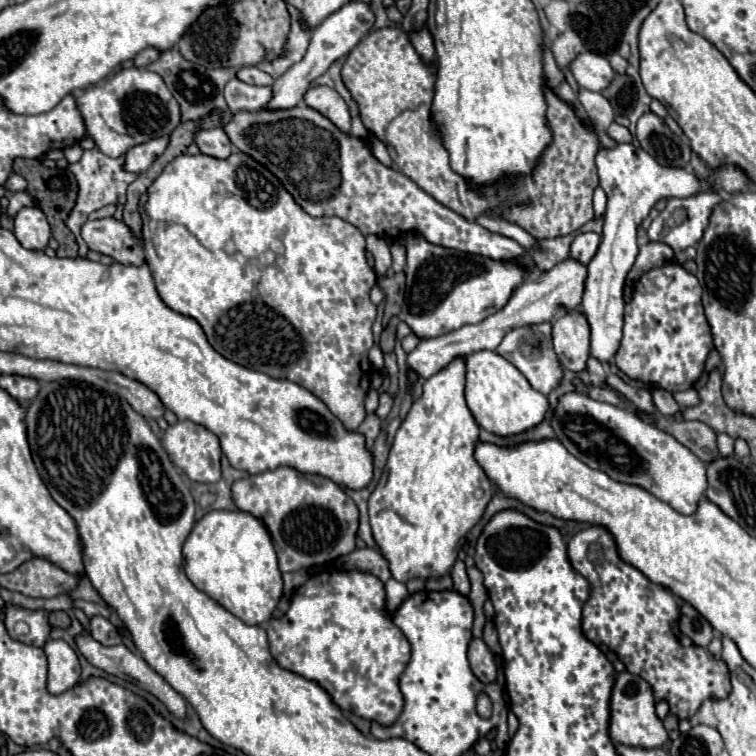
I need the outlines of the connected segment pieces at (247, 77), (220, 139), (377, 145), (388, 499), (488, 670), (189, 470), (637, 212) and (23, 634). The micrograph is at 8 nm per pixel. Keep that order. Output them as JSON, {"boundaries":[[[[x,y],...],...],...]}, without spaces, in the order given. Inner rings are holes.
{"boundaries":[[[[242,67],[236,71],[236,77],[250,85],[272,85],[272,77],[258,67]]],[[[222,127],[216,129],[204,129],[196,135],[196,145],[204,155],[216,157],[216,159],[228,159],[232,155],[232,147],[228,143],[228,137],[224,135]]],[[[370,135],[368,145],[370,145],[370,149],[372,149],[374,157],[376,157],[380,163],[384,163],[384,165],[392,167],[392,159],[390,159],[390,155],[388,155],[388,149],[386,149],[386,145],[384,145],[380,139],[376,139],[374,135]]],[[[456,359],[424,383],[424,393],[414,401],[410,413],[400,425],[382,477],[368,499],[374,541],[380,555],[388,561],[390,573],[396,581],[408,583],[416,577],[440,579],[442,575],[452,573],[452,567],[458,561],[458,551],[466,543],[466,533],[480,521],[494,493],[494,487],[488,483],[488,477],[474,459],[476,441],[478,425],[464,401],[464,359]],[[478,489],[482,489],[482,497],[476,497]]],[[[472,639],[470,649],[468,649],[468,661],[472,667],[472,673],[484,683],[494,683],[496,681],[496,663],[482,639]]],[[[178,421],[176,425],[170,425],[164,431],[162,443],[164,443],[164,449],[168,451],[170,459],[174,461],[174,465],[178,465],[190,481],[194,481],[194,483],[214,483],[214,481],[220,479],[220,457],[222,457],[220,441],[206,427],[192,423],[192,421]]],[[[622,143],[616,149],[602,147],[600,153],[596,155],[596,167],[598,167],[600,185],[608,195],[608,209],[604,213],[604,233],[602,233],[598,253],[588,263],[588,279],[586,279],[584,297],[582,297],[582,313],[586,315],[592,331],[590,355],[600,363],[612,363],[622,339],[624,279],[638,257],[638,245],[636,245],[638,225],[648,217],[650,209],[662,197],[670,199],[670,197],[694,195],[696,191],[708,189],[708,183],[712,183],[714,177],[718,179],[718,183],[714,185],[716,191],[720,191],[722,187],[730,193],[744,191],[748,189],[748,177],[736,167],[722,167],[720,171],[712,171],[712,177],[708,177],[708,181],[698,181],[686,169],[662,167],[642,147],[636,147],[632,143]]],[[[8,605],[4,625],[8,635],[20,643],[42,647],[48,641],[50,625],[44,611],[26,611],[22,607]]]]}

